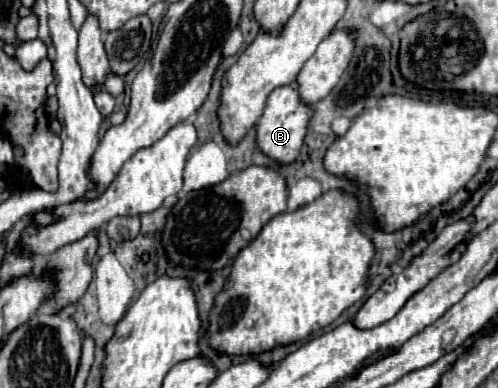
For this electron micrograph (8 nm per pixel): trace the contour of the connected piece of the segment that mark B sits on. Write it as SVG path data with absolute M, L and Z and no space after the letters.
M297 81L291 83L291 85L287 85L287 87L277 87L269 95L269 101L265 105L265 111L259 117L259 121L257 121L257 145L261 147L261 151L265 155L277 159L283 165L295 161L297 155L299 155L299 149L303 145L303 139L307 135L309 121L311 121L313 113L315 113L313 107L301 101Z

